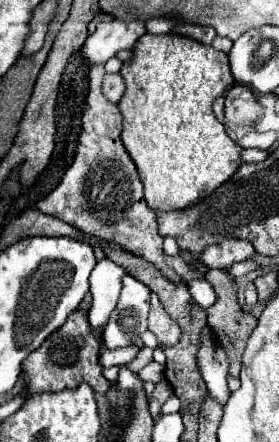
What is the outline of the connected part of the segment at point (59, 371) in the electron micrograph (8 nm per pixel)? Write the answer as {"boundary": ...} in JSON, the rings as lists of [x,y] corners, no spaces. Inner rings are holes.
{"boundary":[[[74,311],[70,319],[62,325],[62,329],[54,331],[42,343],[38,351],[32,351],[32,355],[26,359],[24,375],[26,375],[26,387],[30,393],[40,393],[40,391],[62,391],[66,387],[76,387],[76,383],[90,383],[92,389],[96,391],[96,401],[98,409],[102,415],[102,391],[110,387],[110,381],[102,377],[102,365],[98,363],[98,353],[100,353],[102,343],[90,335],[90,325],[86,323],[86,313],[84,311]]]}

